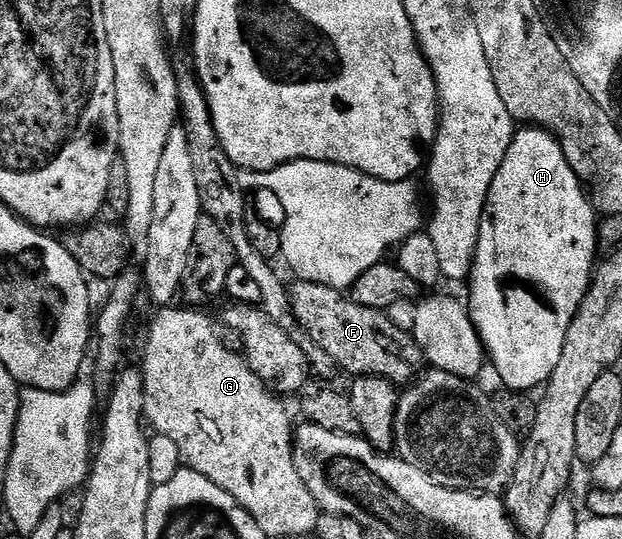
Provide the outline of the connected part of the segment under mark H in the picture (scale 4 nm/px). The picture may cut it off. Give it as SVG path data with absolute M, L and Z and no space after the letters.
M526 126L518 130L489 191L489 206L481 223L471 276L473 323L491 360L491 367L497 370L498 377L513 393L548 384L561 364L565 348L569 345L569 332L585 306L595 279L595 268L599 263L597 247L599 216L557 138L540 127Z

